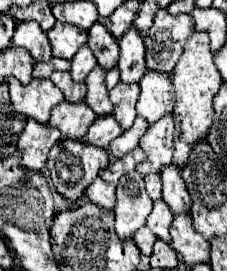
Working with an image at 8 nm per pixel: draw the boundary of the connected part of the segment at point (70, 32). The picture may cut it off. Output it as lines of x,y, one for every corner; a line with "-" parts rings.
55,23
55,27
47,31
47,37
53,47
53,57
59,59
73,59
77,49
87,43
87,31
67,23

